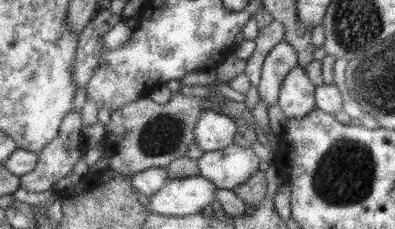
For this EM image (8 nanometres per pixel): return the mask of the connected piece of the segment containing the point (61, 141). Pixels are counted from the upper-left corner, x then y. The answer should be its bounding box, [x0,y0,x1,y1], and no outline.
[19,110,87,192]

